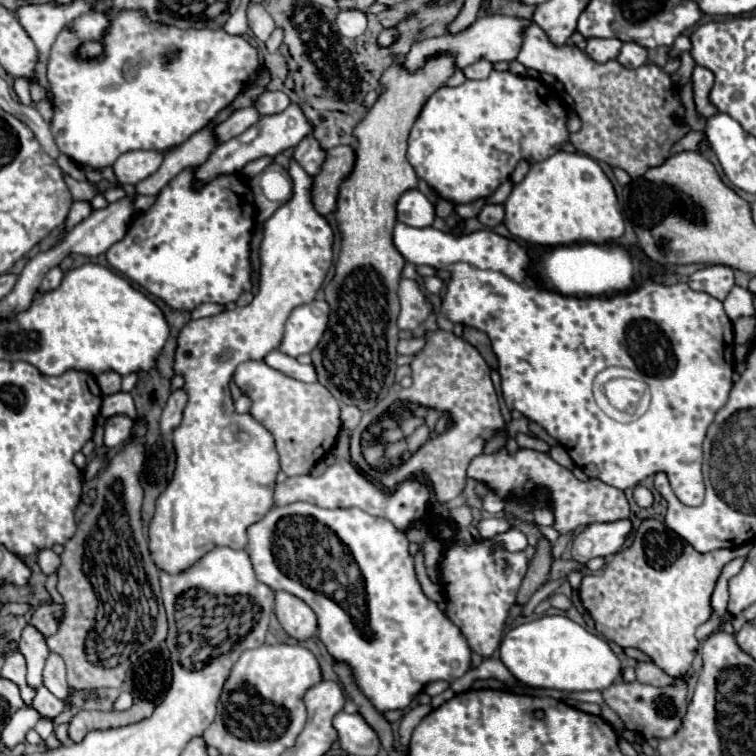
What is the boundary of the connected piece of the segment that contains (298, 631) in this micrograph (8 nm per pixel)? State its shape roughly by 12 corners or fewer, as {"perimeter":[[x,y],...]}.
{"perimeter":[[275,592],[275,614],[297,640],[317,632],[315,612],[289,592]]}

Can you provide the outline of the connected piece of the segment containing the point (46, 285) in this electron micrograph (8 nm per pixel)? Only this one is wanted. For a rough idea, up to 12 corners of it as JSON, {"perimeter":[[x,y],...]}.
{"perimeter":[[59,266],[51,268],[43,278],[41,292],[55,290],[63,280]]}

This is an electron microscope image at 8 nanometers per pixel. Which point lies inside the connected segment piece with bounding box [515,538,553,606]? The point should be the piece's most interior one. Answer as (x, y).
(540, 566)

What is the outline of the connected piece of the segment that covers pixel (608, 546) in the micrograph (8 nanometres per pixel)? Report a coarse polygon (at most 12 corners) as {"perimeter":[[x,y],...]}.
{"perimeter":[[629,520],[589,524],[573,538],[579,564],[607,558],[623,546]]}

